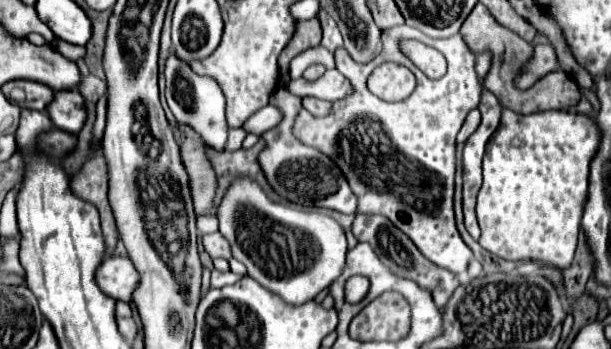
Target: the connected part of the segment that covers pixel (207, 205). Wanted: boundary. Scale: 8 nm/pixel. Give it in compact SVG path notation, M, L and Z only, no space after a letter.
M181 126L181 138L179 136L175 138L181 144L181 156L191 176L191 194L195 200L195 212L205 214L211 210L217 186L215 172L203 154L203 142L199 140L199 136L195 136L195 132L191 132L191 128Z

